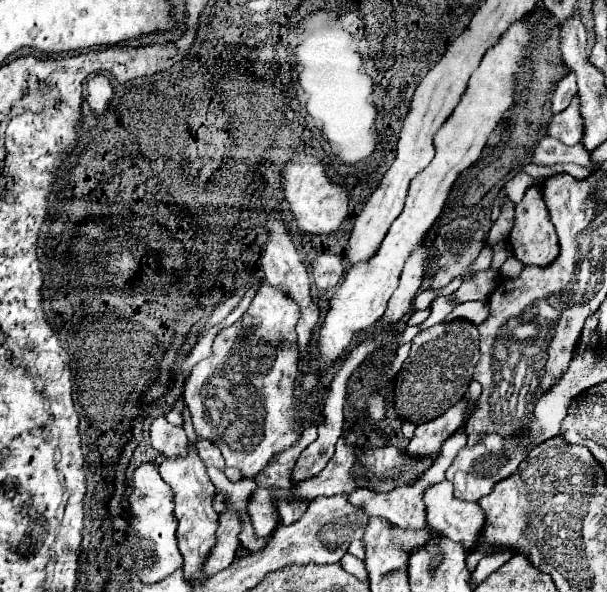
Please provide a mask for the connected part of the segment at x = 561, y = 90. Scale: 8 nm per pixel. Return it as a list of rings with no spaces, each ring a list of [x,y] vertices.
[[[569,72],[555,88],[553,98],[551,98],[551,114],[559,114],[561,110],[565,110],[571,102],[571,98],[577,94],[577,82],[575,82],[575,74]]]

